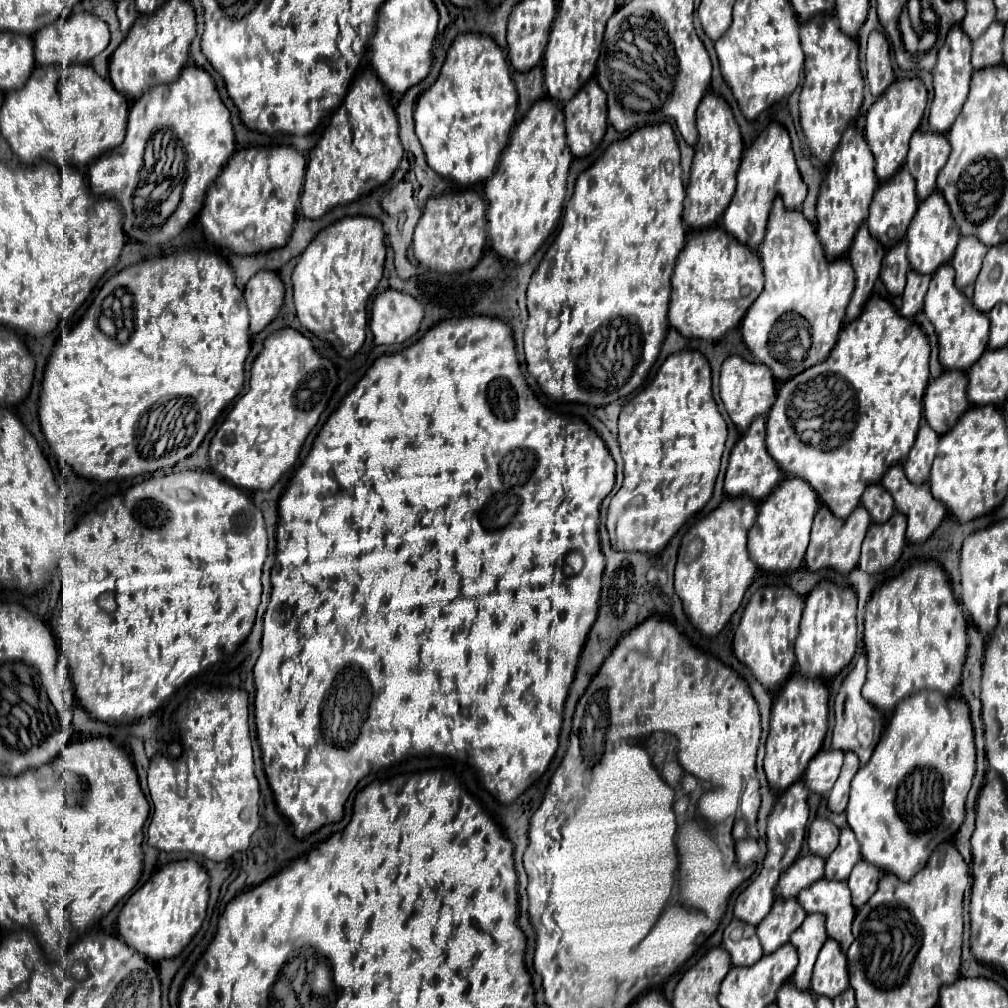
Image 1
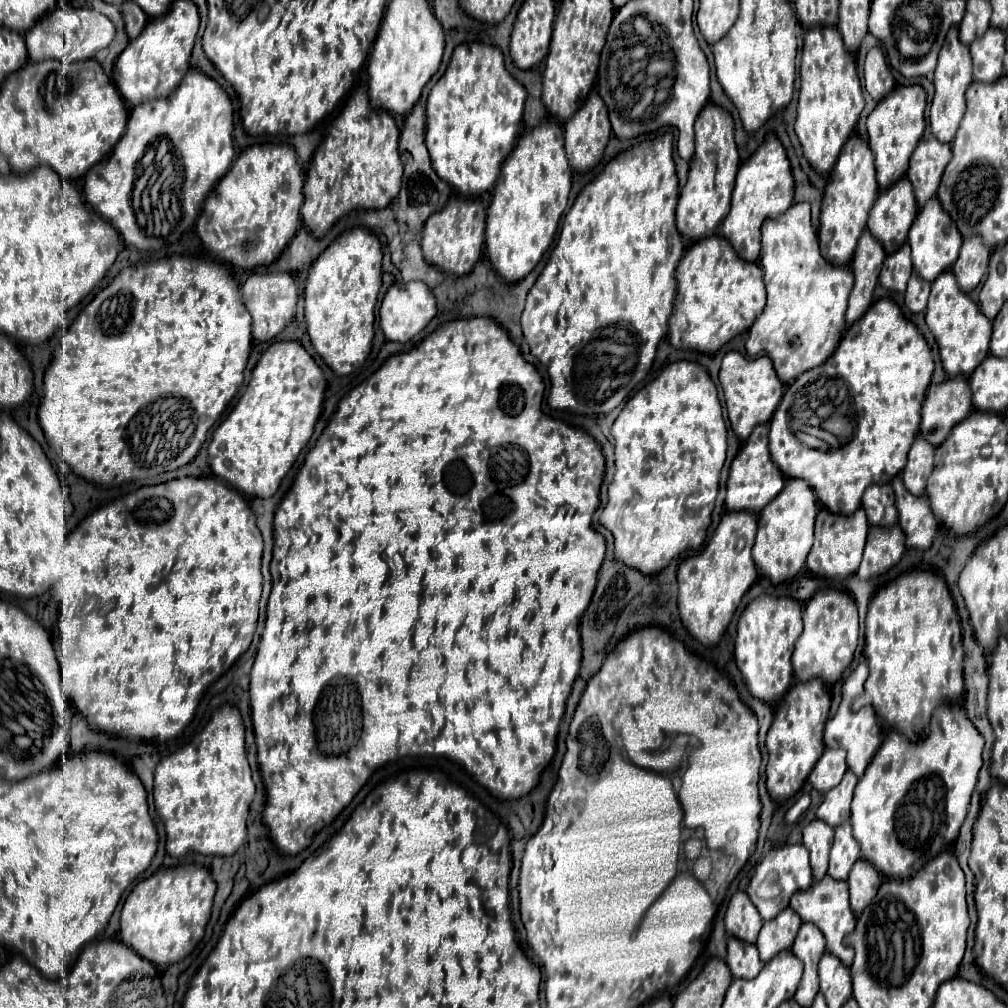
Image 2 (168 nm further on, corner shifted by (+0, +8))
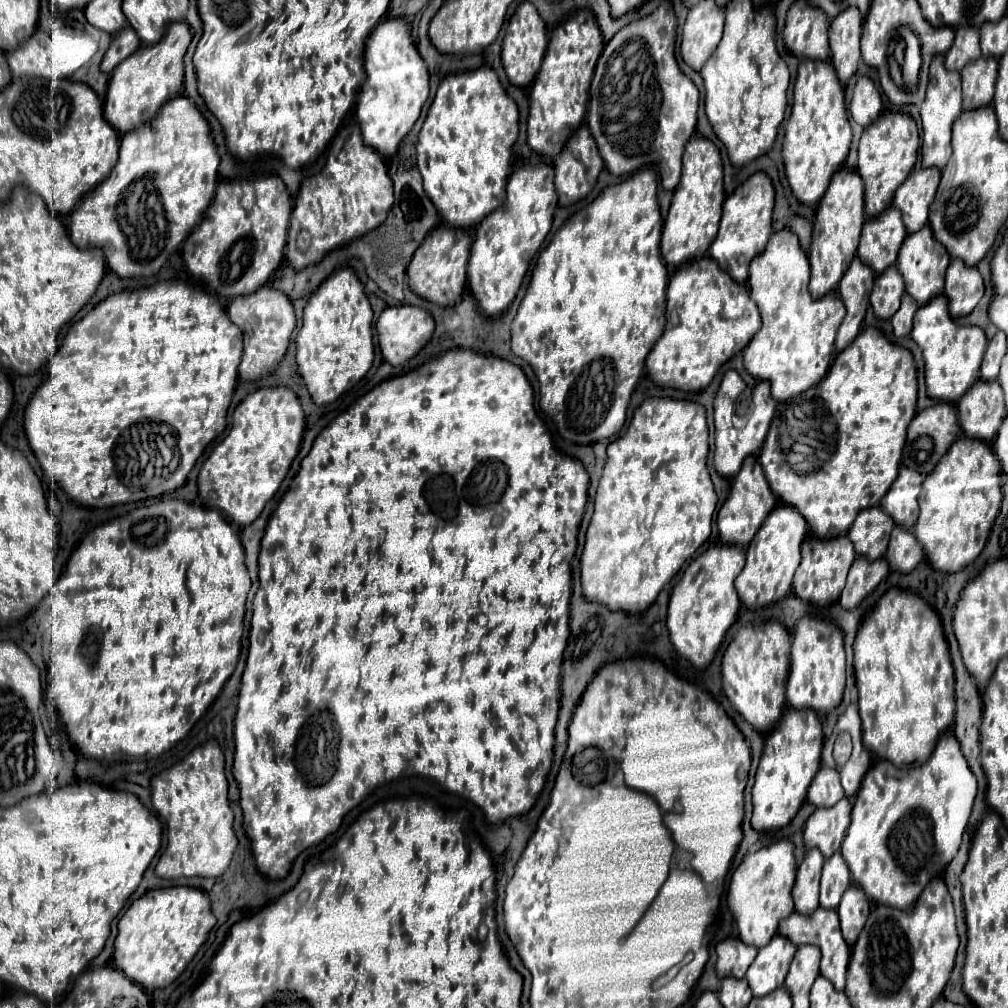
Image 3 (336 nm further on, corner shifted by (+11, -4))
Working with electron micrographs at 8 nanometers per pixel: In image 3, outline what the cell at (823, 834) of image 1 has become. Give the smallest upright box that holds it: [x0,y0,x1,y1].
[792,848,824,914]

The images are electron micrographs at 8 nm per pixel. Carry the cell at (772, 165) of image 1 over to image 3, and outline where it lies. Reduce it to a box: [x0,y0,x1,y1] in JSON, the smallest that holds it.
[710,172,774,282]

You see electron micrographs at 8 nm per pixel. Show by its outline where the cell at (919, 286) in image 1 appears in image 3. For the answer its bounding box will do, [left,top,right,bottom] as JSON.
[892,294,918,338]

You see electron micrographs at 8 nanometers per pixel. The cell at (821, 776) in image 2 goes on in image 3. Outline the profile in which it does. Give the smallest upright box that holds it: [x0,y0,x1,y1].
[808,766,844,808]

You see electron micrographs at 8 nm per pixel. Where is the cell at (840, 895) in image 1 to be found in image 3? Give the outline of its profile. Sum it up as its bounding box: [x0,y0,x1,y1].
[778,908,850,990]

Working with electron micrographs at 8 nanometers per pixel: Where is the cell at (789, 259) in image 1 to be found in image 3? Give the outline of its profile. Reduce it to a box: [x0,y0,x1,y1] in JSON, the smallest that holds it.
[744,230,844,402]

